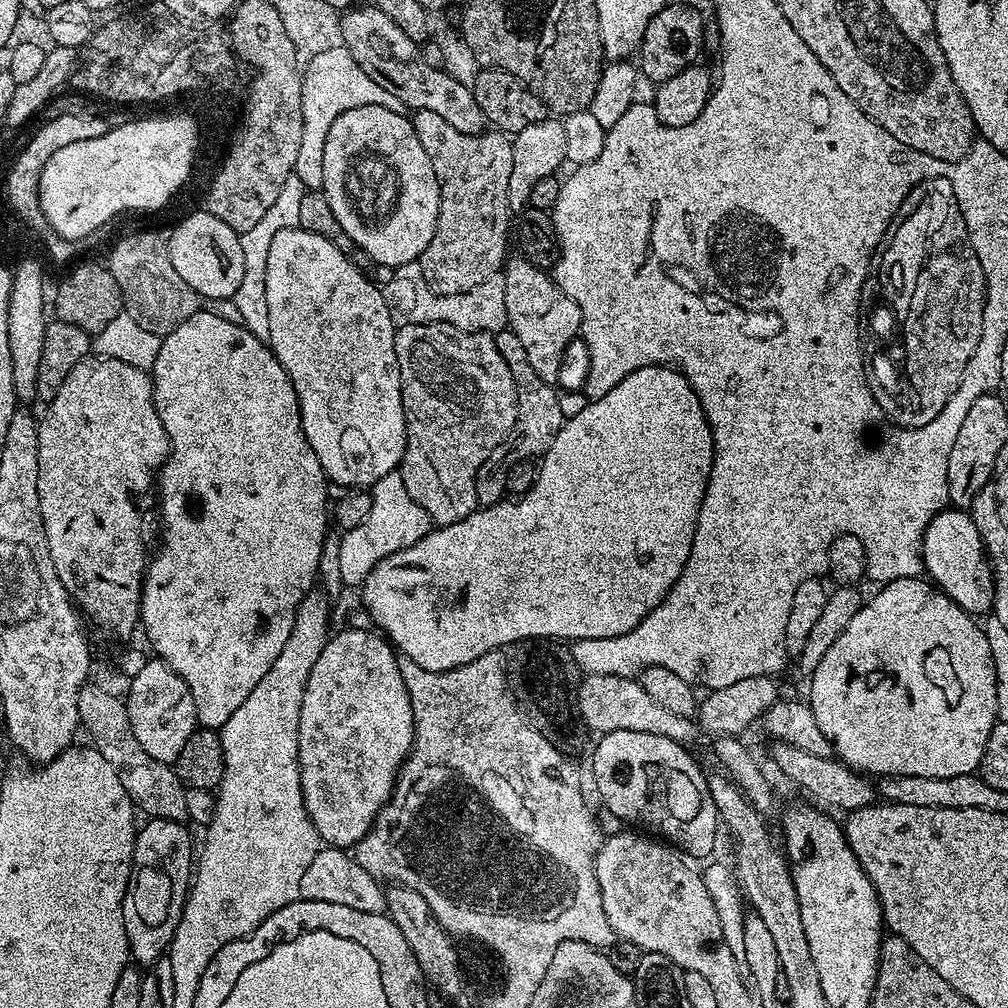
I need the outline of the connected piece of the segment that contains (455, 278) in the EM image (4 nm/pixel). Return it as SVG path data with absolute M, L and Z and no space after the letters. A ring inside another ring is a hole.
M430 110L417 111L411 117L411 122L418 134L418 142L422 142L422 150L426 150L426 154L430 154L430 166L434 166L434 174L438 178L438 186L440 187L440 213L434 230L434 238L430 238L430 246L426 246L426 250L418 261L422 266L422 278L426 282L426 286L430 286L430 290L439 296L442 294L462 294L466 290L474 290L474 286L478 286L478 282L486 282L490 277L497 275L509 255L510 220L508 224L508 216L510 217L510 209L508 199L510 198L510 170L512 169L512 140L496 130L485 130L476 136L474 134L464 134L462 130L454 130L454 126L450 126L450 122L444 121L440 115L434 114Z

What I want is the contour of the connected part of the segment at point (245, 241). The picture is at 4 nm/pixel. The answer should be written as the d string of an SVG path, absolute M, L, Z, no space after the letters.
M296 175L286 178L286 182L282 182L282 191L279 192L278 199L270 205L270 210L266 210L264 217L253 228L240 233L244 281L238 293L238 303L242 310L243 325L265 342L270 338L270 309L266 307L266 264L270 244L274 242L274 234L278 234L278 230L299 227L298 210L301 209L305 191L304 183Z

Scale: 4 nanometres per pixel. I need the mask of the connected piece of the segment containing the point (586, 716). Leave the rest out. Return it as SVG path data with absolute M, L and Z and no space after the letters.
M588 674L581 679L580 688L576 691L576 711L578 720L581 725L589 733L603 734L613 732L614 730L638 730L646 734L658 734L665 736L671 740L676 740L682 745L687 745L688 740L692 740L696 736L695 719L692 716L679 716L672 714L670 710L658 706L658 702L654 702L654 698L650 698L650 694L646 694L646 690L642 690L639 679L631 676L607 676L606 674Z

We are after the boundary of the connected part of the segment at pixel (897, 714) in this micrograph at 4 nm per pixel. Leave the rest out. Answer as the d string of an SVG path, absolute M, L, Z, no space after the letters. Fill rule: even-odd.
M907 576L897 580L889 580L887 584L877 587L872 597L861 603L858 614L850 618L846 630L834 638L834 646L822 654L822 662L812 672L812 713L814 722L818 722L818 730L826 734L832 744L833 753L843 764L855 769L860 774L875 778L899 778L902 776L917 776L918 778L954 778L955 776L971 776L979 769L982 754L986 750L986 738L990 738L990 730L998 722L996 707L996 675L994 662L990 654L990 642L986 642L986 634L978 623L977 617L970 612L964 612L962 606L948 597L935 584L920 576Z

